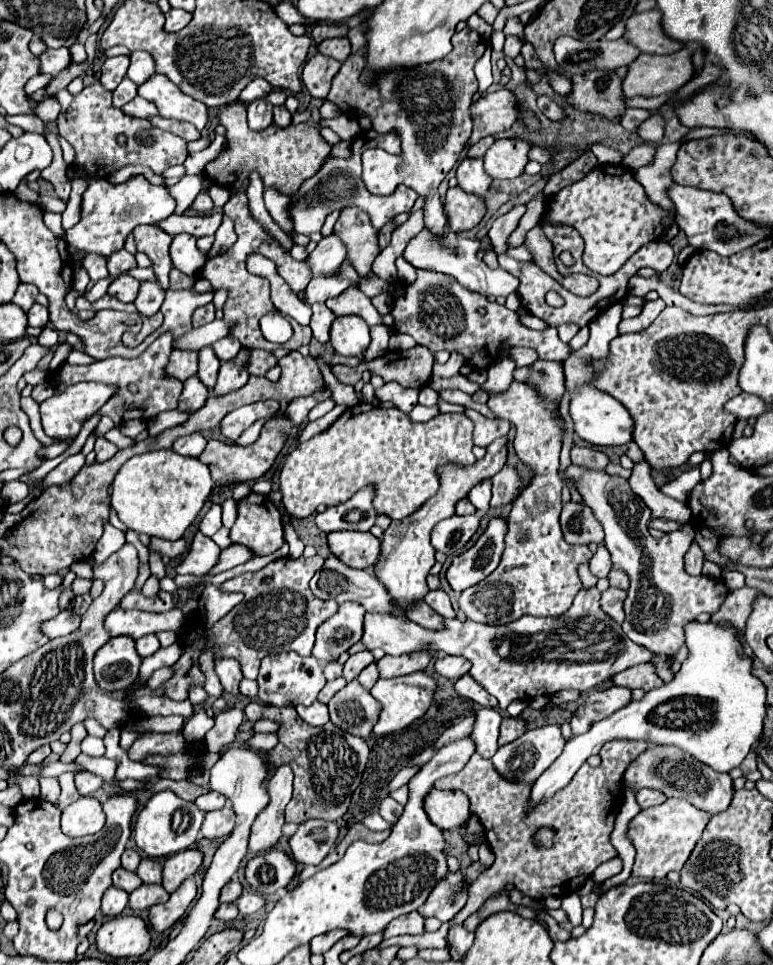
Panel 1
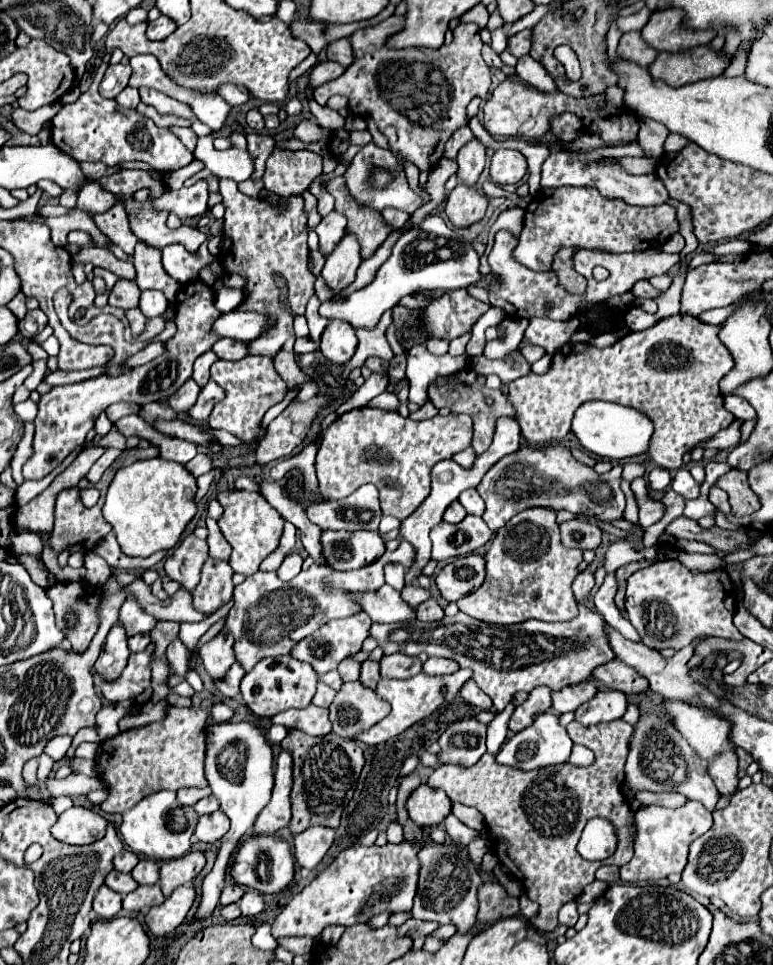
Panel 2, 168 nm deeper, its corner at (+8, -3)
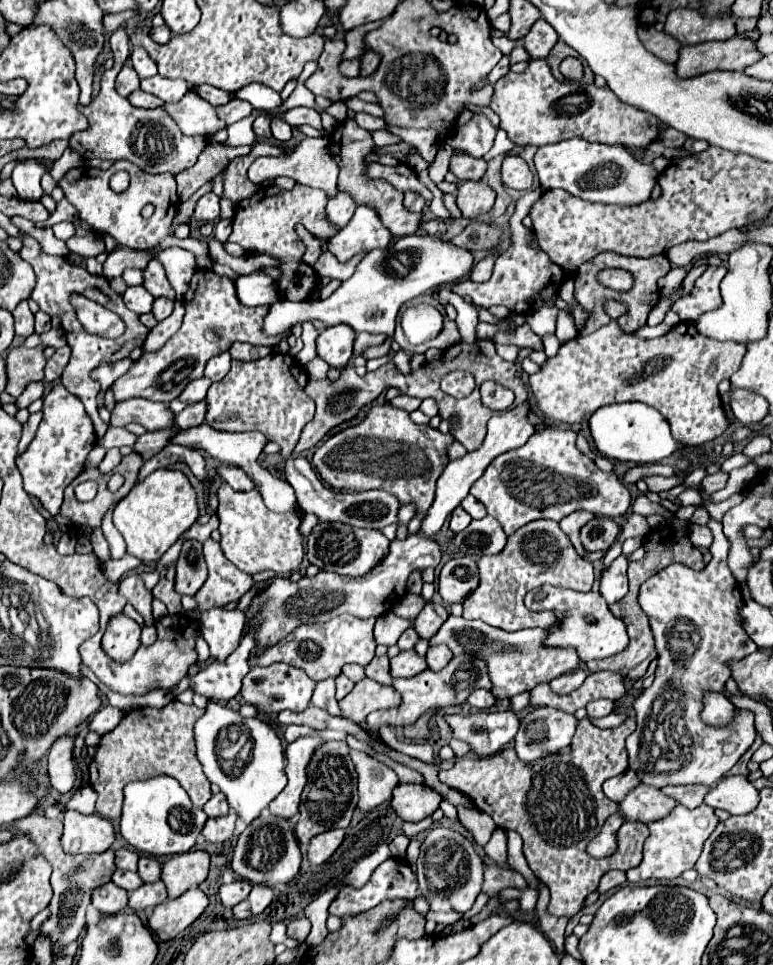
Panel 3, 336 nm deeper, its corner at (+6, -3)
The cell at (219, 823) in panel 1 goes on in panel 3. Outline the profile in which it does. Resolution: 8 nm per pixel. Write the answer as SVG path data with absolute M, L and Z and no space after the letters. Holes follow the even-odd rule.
M233 811L229 815L223 815L223 817L207 819L207 823L203 827L205 839L209 843L223 843L223 841L231 839L233 829L235 829L235 819L237 819L237 815Z

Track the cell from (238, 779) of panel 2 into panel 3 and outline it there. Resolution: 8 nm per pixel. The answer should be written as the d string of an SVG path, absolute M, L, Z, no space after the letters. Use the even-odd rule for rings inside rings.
M211 701L205 709L205 715L195 723L193 735L197 745L197 759L203 767L205 777L211 783L219 785L219 789L227 795L231 809L235 809L245 823L257 819L261 811L265 811L269 803L277 797L277 793L281 793L287 785L283 743L265 721L245 719L239 715L239 711ZM221 733L227 733L227 739L229 733L239 733L239 739L237 743L227 743L227 747L221 747L221 743L225 741Z

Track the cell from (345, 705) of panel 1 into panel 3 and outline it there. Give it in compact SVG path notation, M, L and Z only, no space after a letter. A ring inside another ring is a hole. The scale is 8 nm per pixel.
M367 677L355 683L355 689L345 699L339 701L343 717L355 723L363 721L371 711L391 709L397 707L399 703L401 703L401 695L395 689Z

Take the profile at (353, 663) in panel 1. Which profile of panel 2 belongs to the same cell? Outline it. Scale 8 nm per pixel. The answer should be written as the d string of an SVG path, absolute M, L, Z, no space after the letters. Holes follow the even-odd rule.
M343 659L343 661L339 663L337 671L339 671L343 682L357 681L357 677L359 677L359 667L361 667L361 665L359 665L357 661L353 661L353 659Z

